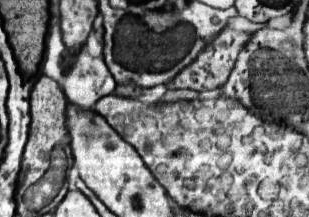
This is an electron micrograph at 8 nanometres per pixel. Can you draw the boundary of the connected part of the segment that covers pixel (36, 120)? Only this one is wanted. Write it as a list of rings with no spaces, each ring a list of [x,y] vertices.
[[[41,76],[35,86],[31,88],[31,124],[29,124],[29,140],[25,144],[25,152],[23,152],[23,162],[21,162],[21,170],[19,170],[19,178],[17,178],[17,196],[23,196],[25,190],[35,184],[49,168],[49,154],[53,150],[55,144],[65,142],[67,138],[67,128],[65,128],[65,120],[67,120],[67,98],[63,94],[63,90],[59,88],[59,84],[55,80],[51,80],[49,76]]]

